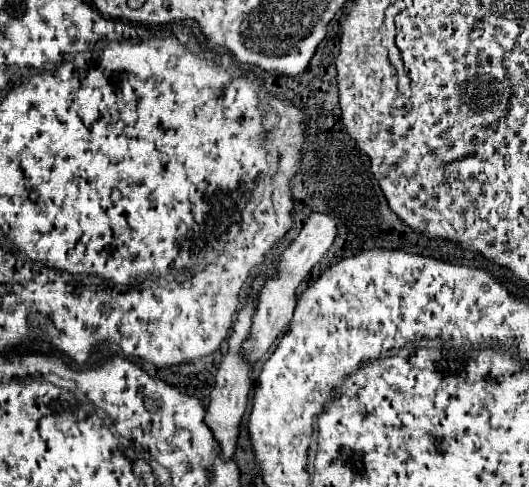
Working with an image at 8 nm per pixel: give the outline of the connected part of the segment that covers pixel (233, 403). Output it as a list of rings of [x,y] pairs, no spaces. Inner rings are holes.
[[[252,297],[246,301],[246,307],[238,313],[238,321],[234,323],[234,333],[230,337],[230,351],[228,355],[224,357],[220,369],[218,369],[218,375],[216,375],[216,385],[210,393],[210,403],[206,407],[206,417],[204,417],[204,423],[206,427],[212,431],[214,439],[218,441],[220,445],[220,459],[234,459],[234,451],[236,451],[236,441],[238,441],[238,427],[240,427],[240,421],[242,421],[242,415],[246,411],[246,403],[248,403],[248,393],[250,393],[250,387],[252,387],[252,381],[250,381],[250,367],[246,365],[244,357],[240,355],[240,349],[244,339],[248,339],[250,335],[250,321],[252,321],[252,315],[256,311],[256,305],[258,305],[258,299]]]

